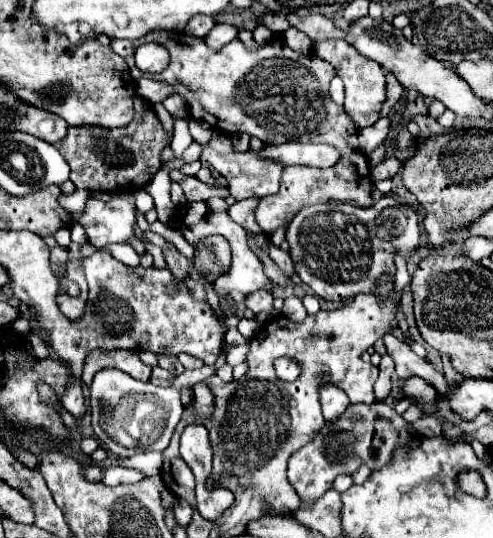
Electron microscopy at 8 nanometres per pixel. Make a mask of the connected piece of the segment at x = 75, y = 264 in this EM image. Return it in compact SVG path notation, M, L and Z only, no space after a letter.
M69 244L69 260L67 260L67 278L75 280L81 288L81 296L87 296L87 282L83 276L83 256L79 244Z

